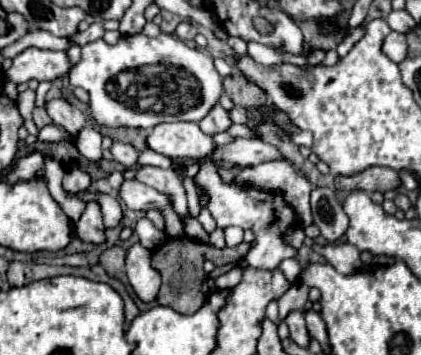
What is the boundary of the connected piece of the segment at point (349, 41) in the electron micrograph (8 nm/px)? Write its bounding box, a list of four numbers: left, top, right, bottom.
[338,25,364,57]

